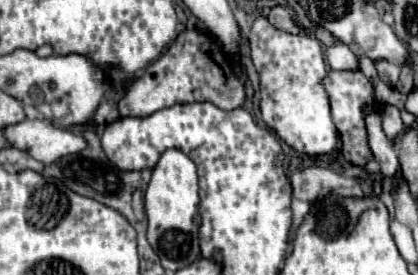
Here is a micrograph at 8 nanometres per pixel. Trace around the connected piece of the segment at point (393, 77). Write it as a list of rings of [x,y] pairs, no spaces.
[[[376,61],[376,69],[378,69],[378,75],[384,83],[388,85],[396,85],[398,83],[398,75],[400,75],[400,69],[388,61]]]

